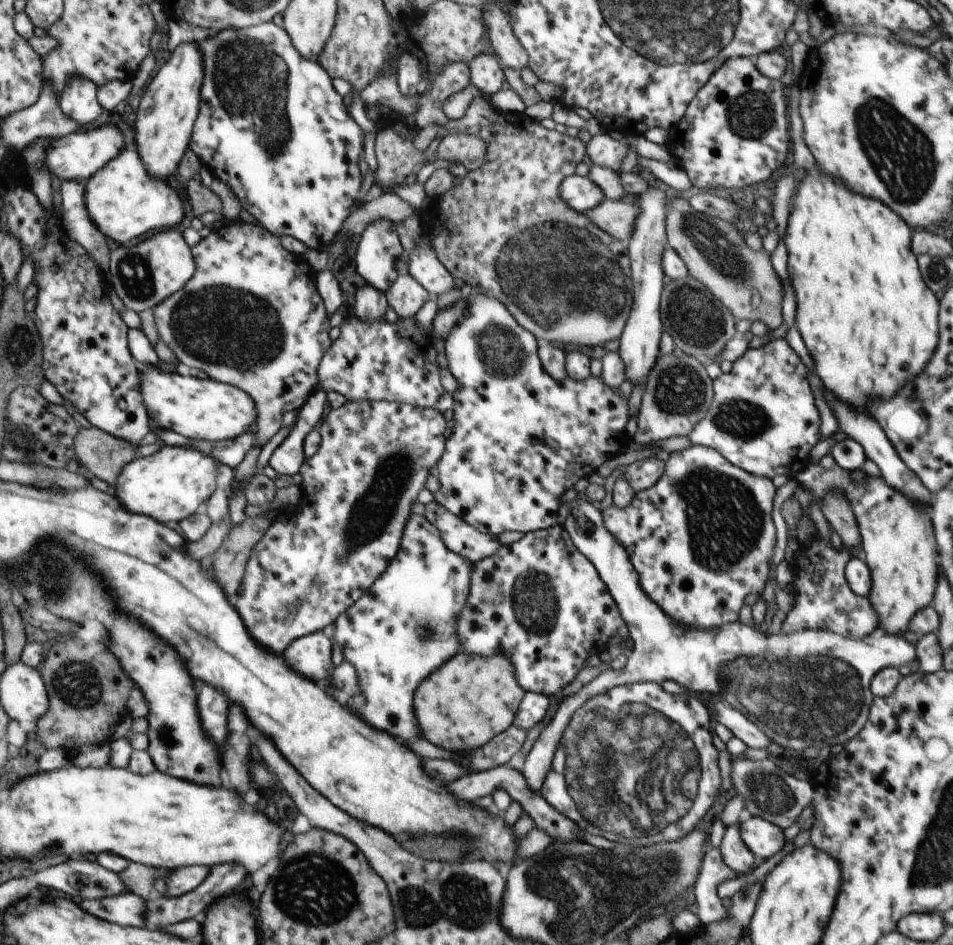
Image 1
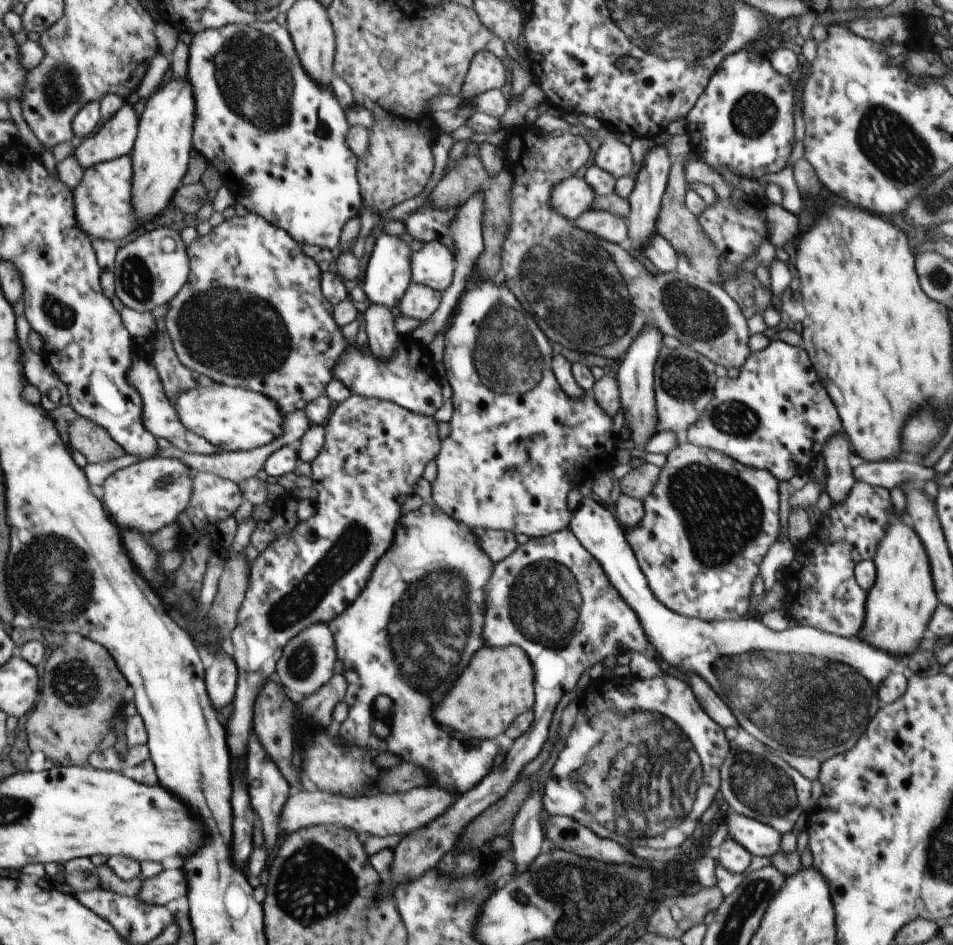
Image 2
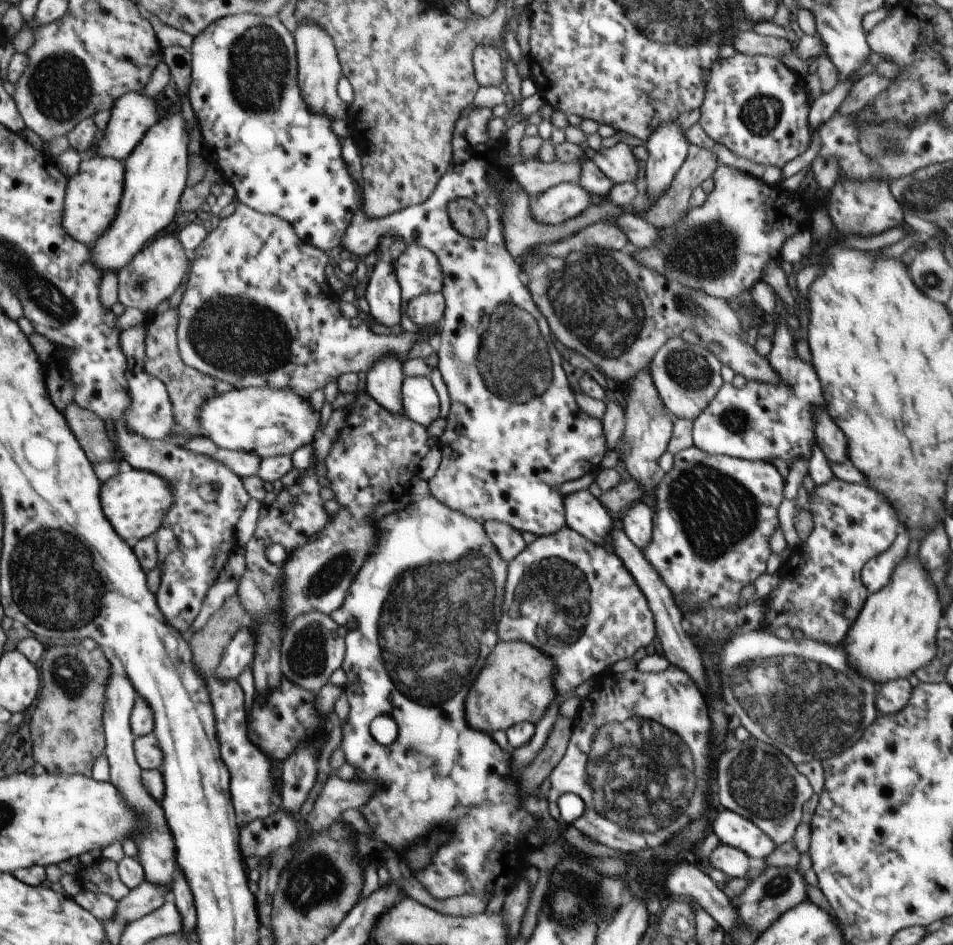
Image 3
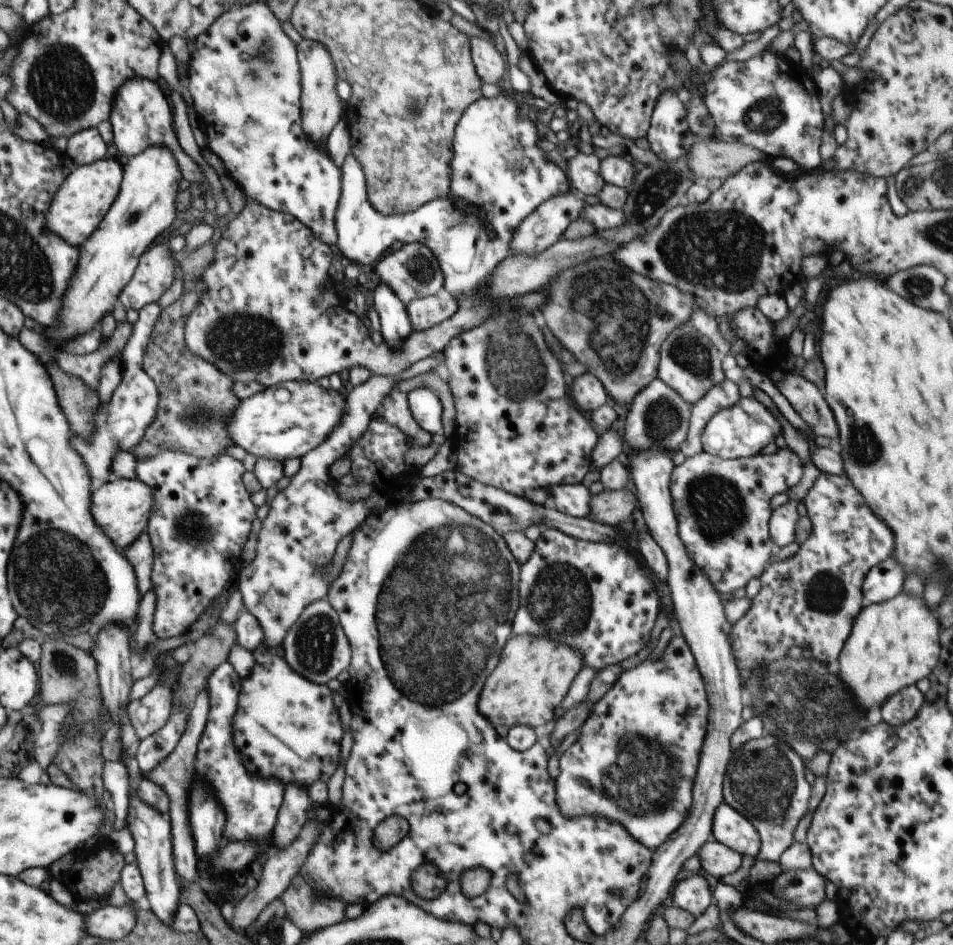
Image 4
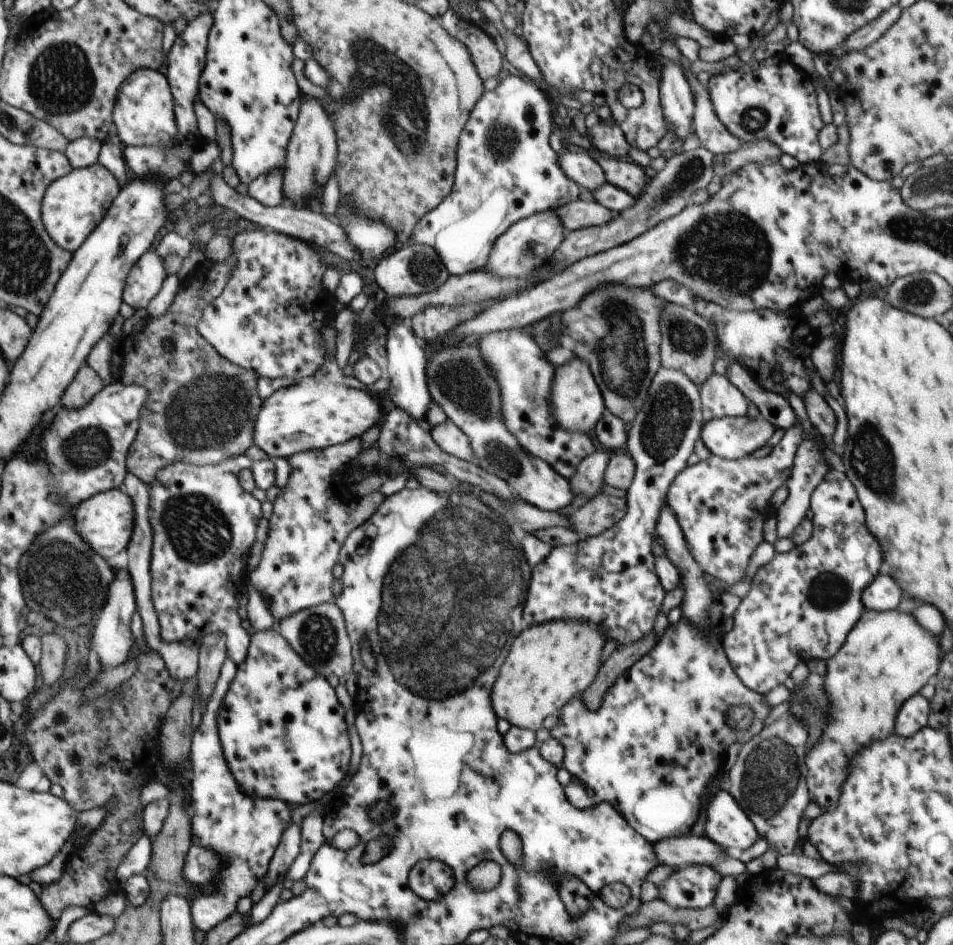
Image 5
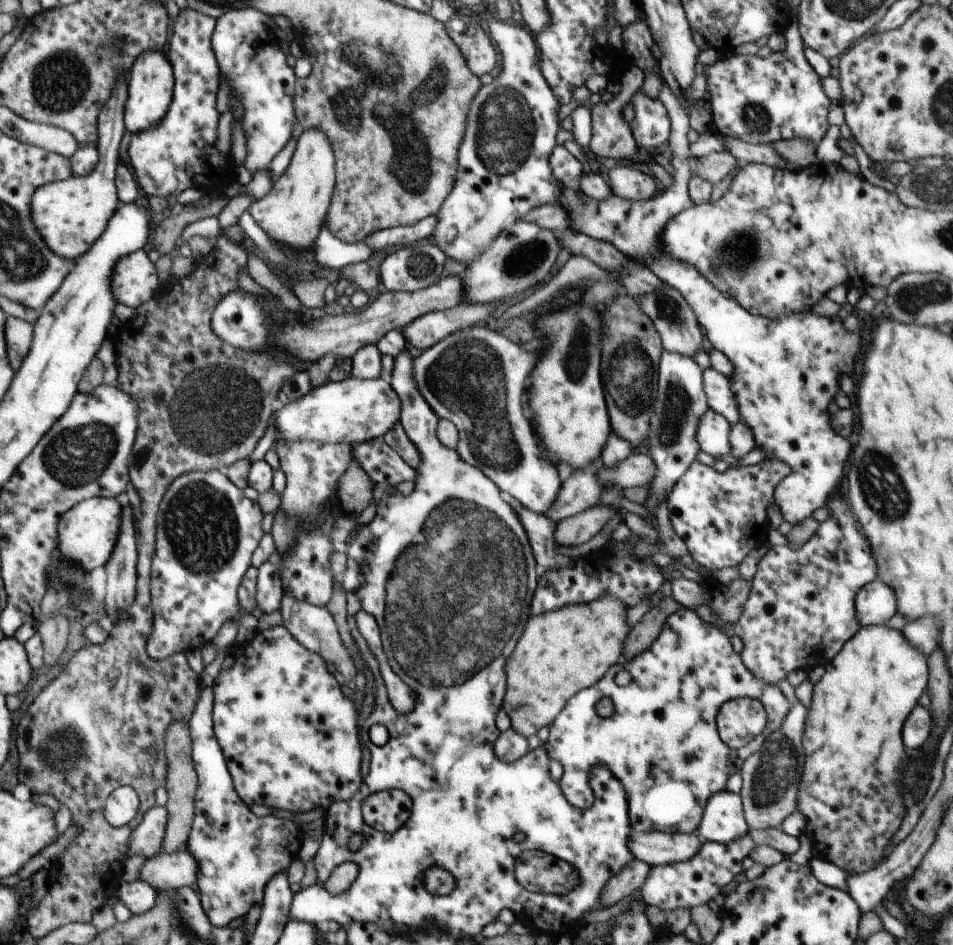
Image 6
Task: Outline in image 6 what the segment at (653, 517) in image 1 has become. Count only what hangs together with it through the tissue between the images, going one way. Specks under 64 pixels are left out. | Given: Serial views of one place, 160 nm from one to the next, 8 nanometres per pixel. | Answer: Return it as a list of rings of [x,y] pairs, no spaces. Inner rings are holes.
[[[766,457],[754,466],[730,466],[724,473],[719,473],[712,466],[704,466],[695,459],[670,491],[666,506],[674,532],[684,540],[688,548],[688,562],[711,573],[722,568],[739,567],[752,549],[769,545],[768,534],[771,527],[765,518],[767,506],[774,502],[776,486],[790,472],[790,466],[777,457]]]

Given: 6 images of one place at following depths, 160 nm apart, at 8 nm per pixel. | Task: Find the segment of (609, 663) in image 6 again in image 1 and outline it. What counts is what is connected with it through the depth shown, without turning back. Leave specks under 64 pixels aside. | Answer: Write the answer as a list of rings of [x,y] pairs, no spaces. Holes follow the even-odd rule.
[[[460,652],[446,662],[446,666],[436,670],[426,682],[422,682],[418,694],[414,694],[414,708],[422,734],[428,742],[446,748],[448,752],[477,752],[497,734],[510,728],[526,693],[517,681],[512,661],[504,653],[483,657]]]

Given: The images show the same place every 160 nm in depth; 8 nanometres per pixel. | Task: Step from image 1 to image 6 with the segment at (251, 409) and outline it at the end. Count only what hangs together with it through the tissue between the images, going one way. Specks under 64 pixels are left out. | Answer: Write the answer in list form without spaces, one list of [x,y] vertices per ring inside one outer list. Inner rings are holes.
[[[386,376],[376,379],[346,378],[342,382],[328,382],[322,388],[310,390],[292,403],[278,404],[271,422],[278,428],[276,440],[284,442],[320,442],[322,444],[355,444],[384,437],[396,426],[402,412],[402,402]]]

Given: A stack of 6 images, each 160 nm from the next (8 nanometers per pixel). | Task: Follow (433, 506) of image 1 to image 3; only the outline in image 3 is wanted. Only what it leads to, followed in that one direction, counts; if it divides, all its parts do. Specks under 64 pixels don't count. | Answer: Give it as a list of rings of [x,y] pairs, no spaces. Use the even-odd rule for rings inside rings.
[[[490,522],[486,525],[487,535],[492,542],[494,548],[500,558],[506,563],[510,563],[514,558],[518,557],[520,552],[526,549],[526,542],[524,542],[523,534],[518,530],[504,524],[504,522]]]

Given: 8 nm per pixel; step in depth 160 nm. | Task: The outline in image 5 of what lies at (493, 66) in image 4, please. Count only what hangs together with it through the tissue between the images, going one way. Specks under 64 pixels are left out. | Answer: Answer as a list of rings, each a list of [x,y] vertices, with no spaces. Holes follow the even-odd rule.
[[[448,10],[441,17],[440,22],[449,34],[458,38],[468,48],[474,67],[483,82],[490,78],[497,78],[504,60],[492,38],[481,30],[479,24],[474,24],[466,18],[462,18],[459,23],[456,20],[458,18],[454,10]]]

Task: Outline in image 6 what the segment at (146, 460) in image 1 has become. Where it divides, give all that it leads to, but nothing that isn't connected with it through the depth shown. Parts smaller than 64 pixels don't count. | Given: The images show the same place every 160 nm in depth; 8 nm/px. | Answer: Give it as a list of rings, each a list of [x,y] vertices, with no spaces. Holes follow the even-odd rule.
[[[103,497],[86,499],[73,509],[68,510],[65,516],[58,522],[58,546],[59,555],[71,563],[80,564],[86,572],[103,566],[108,558],[113,556],[121,534],[122,508],[116,500],[106,500]]]

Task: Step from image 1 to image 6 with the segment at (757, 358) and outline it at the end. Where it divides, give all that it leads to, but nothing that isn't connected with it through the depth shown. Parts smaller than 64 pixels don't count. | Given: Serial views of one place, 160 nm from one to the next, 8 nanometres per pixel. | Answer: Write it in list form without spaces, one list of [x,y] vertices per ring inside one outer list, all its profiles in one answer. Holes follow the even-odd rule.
[[[708,408],[698,424],[697,440],[700,449],[706,454],[718,457],[724,454],[730,454],[732,447],[729,442],[729,433],[732,426],[728,420],[712,408]]]

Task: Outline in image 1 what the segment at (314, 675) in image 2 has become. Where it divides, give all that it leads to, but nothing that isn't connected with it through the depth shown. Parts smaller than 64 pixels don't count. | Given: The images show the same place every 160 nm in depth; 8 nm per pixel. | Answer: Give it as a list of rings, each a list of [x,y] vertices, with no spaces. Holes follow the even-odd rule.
[[[326,630],[294,639],[282,654],[284,664],[312,682],[328,678],[332,662],[333,642]]]

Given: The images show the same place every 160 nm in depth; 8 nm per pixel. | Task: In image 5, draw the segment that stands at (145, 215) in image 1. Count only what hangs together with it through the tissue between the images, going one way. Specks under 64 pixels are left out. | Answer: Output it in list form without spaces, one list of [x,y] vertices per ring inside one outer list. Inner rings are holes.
[[[104,164],[74,169],[67,176],[58,178],[54,186],[50,186],[46,202],[41,202],[41,216],[46,218],[45,230],[50,230],[50,236],[58,247],[74,253],[102,222],[120,189],[117,176]]]

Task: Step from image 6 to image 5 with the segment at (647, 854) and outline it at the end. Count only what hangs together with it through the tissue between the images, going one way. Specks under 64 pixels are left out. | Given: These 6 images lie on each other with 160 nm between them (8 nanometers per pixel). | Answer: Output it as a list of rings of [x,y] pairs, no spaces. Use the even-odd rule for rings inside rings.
[[[690,833],[681,837],[668,837],[660,839],[653,844],[653,851],[657,861],[662,865],[666,864],[669,867],[687,867],[693,864],[708,865],[714,867],[723,878],[726,875],[738,876],[746,871],[745,864],[738,859],[734,859],[725,853],[714,841],[702,835]]]

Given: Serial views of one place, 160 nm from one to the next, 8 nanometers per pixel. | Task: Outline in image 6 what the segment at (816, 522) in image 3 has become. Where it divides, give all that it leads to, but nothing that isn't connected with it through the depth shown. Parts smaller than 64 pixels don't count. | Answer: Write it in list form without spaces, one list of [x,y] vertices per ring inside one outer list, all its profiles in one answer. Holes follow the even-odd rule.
[[[840,489],[828,498],[826,507],[831,511],[830,518],[819,523],[814,536],[802,548],[792,550],[787,545],[769,545],[768,553],[758,562],[758,570],[751,580],[750,595],[744,602],[742,616],[734,624],[734,632],[743,643],[739,654],[742,664],[750,674],[772,686],[786,680],[790,672],[798,669],[809,671],[814,666],[831,663],[842,646],[861,628],[856,618],[856,594],[866,584],[877,580],[878,566],[870,542],[856,529],[858,520]]]

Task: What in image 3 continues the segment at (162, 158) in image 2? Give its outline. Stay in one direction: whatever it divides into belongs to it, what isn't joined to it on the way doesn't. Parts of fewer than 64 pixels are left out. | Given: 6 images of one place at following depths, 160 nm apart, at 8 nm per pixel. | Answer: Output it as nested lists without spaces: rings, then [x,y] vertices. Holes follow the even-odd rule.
[[[172,110],[163,114],[162,122],[156,122],[154,126],[150,126],[146,130],[146,134],[140,140],[139,146],[132,153],[132,156],[124,160],[124,192],[122,192],[122,200],[118,206],[118,214],[114,218],[114,222],[104,230],[104,234],[100,236],[100,240],[94,242],[94,266],[100,268],[101,273],[117,272],[125,269],[127,265],[142,250],[144,244],[150,242],[152,236],[160,234],[168,224],[172,224],[176,210],[178,210],[178,202],[182,197],[182,192],[186,188],[186,172],[188,172],[188,134],[186,134],[186,126],[182,112],[175,113]]]

